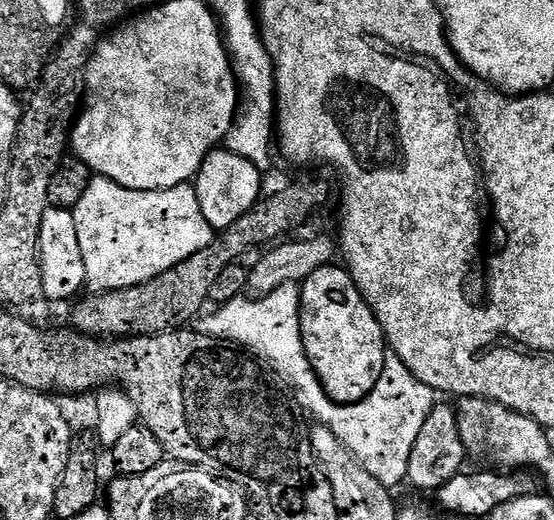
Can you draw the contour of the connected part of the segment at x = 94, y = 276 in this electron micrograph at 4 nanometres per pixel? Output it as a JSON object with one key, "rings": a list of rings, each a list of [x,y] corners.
{"rings":[[[92,177],[89,188],[85,188],[85,196],[81,196],[81,200],[74,208],[75,223],[77,224],[77,244],[81,244],[81,260],[83,261],[83,277],[86,285],[92,291],[102,292],[104,290],[124,290],[125,288],[133,288],[145,284],[149,280],[153,280],[157,276],[161,276],[161,272],[169,272],[169,268],[173,268],[177,264],[181,264],[181,260],[189,260],[189,256],[193,256],[193,252],[201,252],[201,248],[205,248],[213,237],[213,231],[209,220],[205,220],[205,216],[201,212],[201,204],[195,195],[194,185],[178,186],[177,188],[165,188],[164,190],[130,190],[116,182],[110,182],[108,178]]]}

